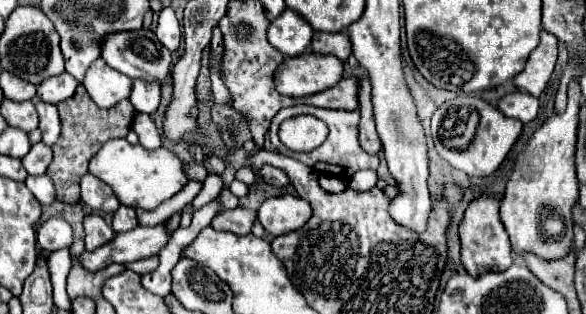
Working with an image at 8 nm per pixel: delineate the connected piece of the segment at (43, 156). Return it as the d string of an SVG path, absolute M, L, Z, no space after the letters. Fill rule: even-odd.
M39 141L31 147L31 151L21 161L29 175L43 175L47 171L47 165L51 163L51 157L53 157L51 147L47 147L47 145L43 145L43 141Z

